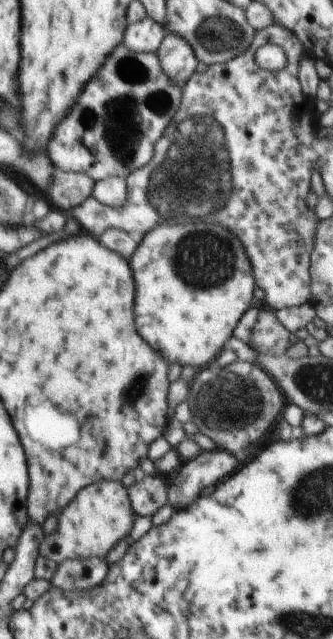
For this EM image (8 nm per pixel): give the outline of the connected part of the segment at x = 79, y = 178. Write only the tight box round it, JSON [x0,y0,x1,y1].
[42,167,95,210]

